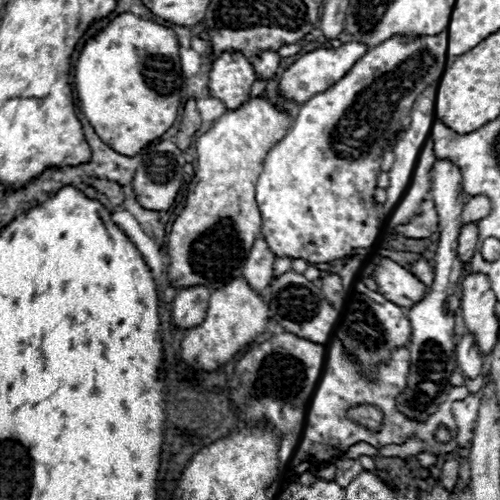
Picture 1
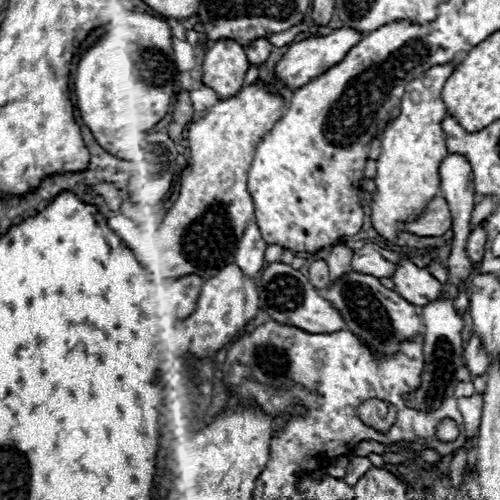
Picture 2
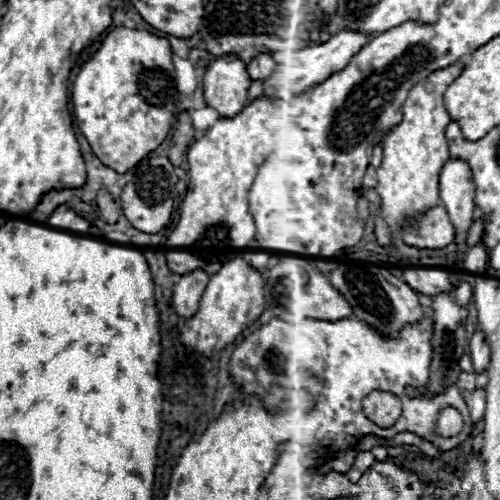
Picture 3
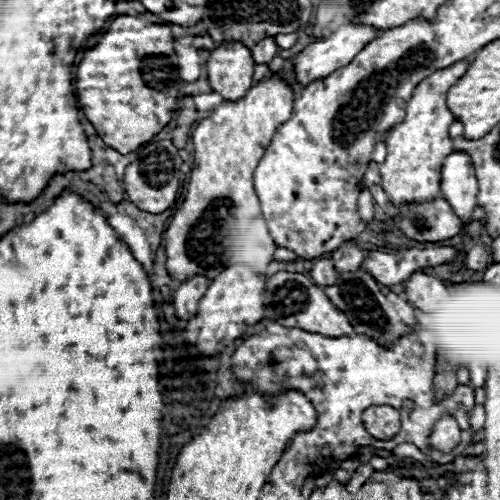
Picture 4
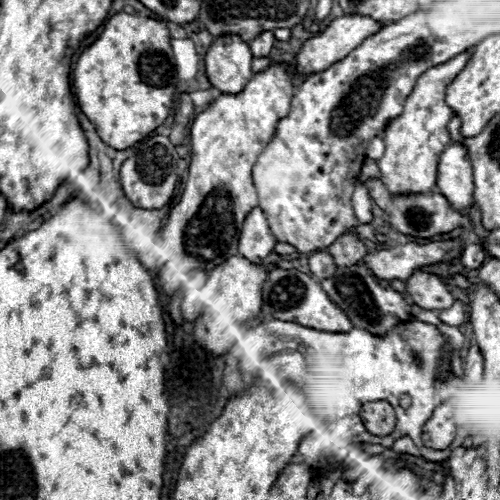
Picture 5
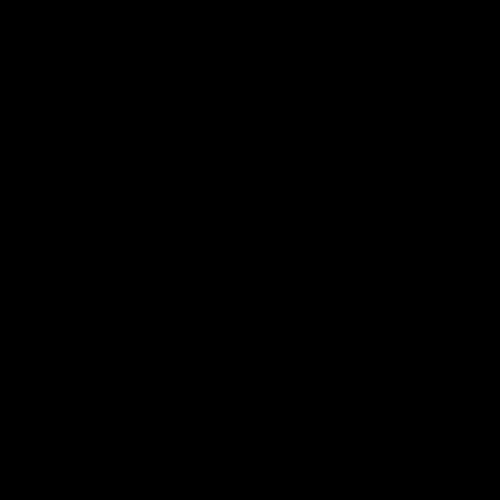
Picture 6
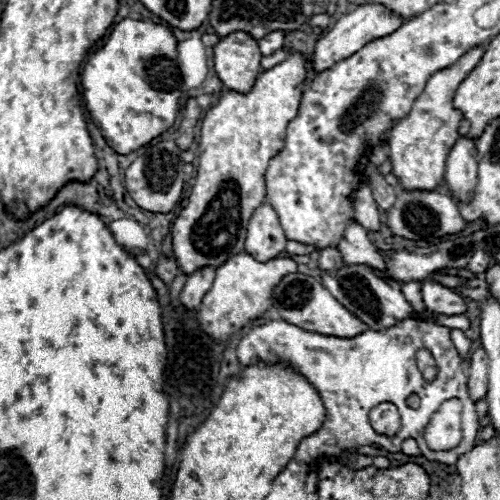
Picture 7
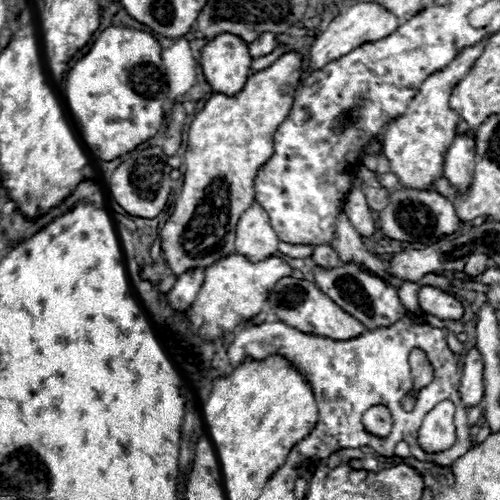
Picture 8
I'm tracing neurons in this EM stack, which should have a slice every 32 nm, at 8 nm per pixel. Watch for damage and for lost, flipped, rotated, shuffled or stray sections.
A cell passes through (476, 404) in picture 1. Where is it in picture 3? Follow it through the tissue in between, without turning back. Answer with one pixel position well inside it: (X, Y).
(476, 404)

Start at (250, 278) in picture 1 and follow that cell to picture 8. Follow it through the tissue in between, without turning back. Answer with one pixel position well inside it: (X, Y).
(256, 239)

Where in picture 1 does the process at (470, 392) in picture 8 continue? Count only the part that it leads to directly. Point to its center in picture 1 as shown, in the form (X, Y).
(469, 357)

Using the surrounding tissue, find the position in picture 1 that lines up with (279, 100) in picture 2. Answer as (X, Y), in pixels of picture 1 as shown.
(289, 109)

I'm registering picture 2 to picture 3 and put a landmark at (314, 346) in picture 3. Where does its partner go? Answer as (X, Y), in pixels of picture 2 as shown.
(312, 356)

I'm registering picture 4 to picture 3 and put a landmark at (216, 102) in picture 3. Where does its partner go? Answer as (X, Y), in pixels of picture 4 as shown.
(218, 88)

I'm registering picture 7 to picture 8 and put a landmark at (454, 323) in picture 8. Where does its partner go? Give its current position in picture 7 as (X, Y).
(461, 320)

